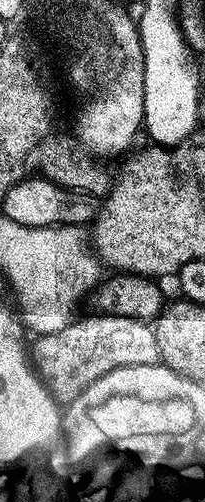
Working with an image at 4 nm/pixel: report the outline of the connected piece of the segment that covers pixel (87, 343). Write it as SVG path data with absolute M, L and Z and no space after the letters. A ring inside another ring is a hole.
M92 312L86 318L78 317L69 323L67 328L59 328L59 332L47 332L36 335L31 346L31 361L35 367L35 373L41 377L41 383L48 388L58 403L68 404L79 396L99 376L111 372L115 368L123 368L131 364L151 364L159 359L159 340L155 340L153 326L144 318L132 318L131 316L119 316L118 314L106 314L104 312Z

